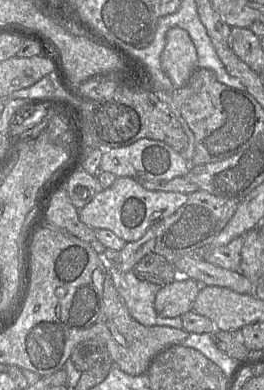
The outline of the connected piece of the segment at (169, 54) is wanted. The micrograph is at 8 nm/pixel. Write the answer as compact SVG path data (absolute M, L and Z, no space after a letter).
M171 28L166 34L166 45L161 54L161 67L175 88L181 88L198 69L198 55L189 33Z

